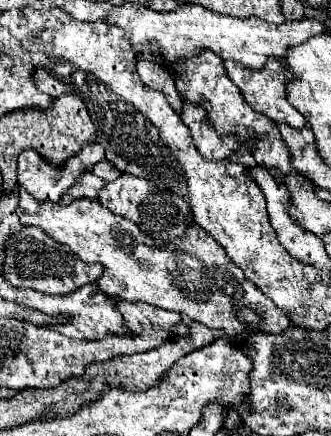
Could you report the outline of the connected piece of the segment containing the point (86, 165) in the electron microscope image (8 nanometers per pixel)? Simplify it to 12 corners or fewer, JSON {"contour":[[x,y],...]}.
{"contour":[[98,143],[60,171],[36,151],[18,157],[18,185],[36,201],[58,203],[80,175],[104,159]]}

